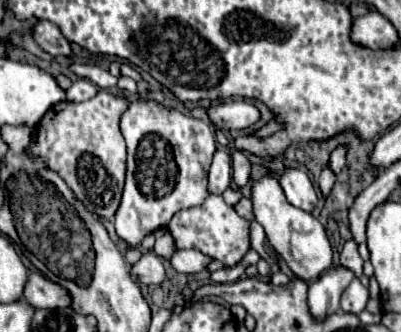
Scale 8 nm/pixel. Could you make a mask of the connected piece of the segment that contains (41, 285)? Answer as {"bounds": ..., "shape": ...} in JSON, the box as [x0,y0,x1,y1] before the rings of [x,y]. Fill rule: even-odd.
{"bounds":[23,271,71,309],"shape":[[[39,271],[29,272],[29,279],[23,289],[23,297],[35,309],[59,309],[71,303],[65,289],[45,279]]]}

